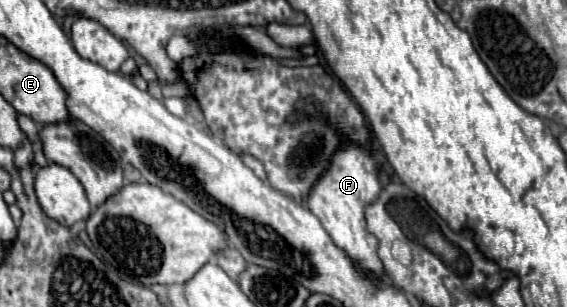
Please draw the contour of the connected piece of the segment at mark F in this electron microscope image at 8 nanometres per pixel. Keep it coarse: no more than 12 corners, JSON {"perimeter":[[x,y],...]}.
{"perimeter":[[342,144],[308,210],[354,268],[386,272],[364,210],[382,186],[374,158]]}

